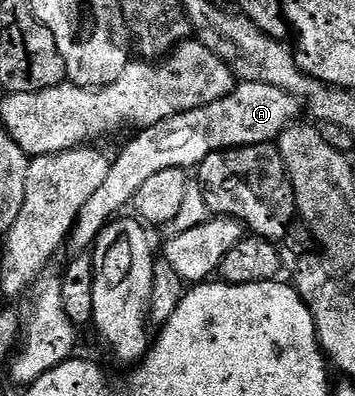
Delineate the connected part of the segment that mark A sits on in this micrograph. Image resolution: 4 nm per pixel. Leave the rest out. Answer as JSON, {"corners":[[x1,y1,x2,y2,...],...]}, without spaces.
{"corners":[[239,83,234,91,230,91,230,93,228,93,225,97,221,97,220,99,218,99,217,101,213,101,209,105,205,105,204,107,198,107,197,109,193,109,192,111,186,111,185,113,181,113,180,115,174,115,173,117,169,117,165,121,161,121,157,125,142,128,142,130,140,130,138,133,132,134,135,136,133,136,132,139,124,145,123,152,121,152,119,156,114,156,114,158,111,159,109,177,105,177,105,182,97,188,97,193,93,193,93,197,89,197,89,201,85,201,85,209,81,209,81,213,79,214,79,216,77,217,77,221,75,222,75,228,71,230,69,247,72,247,72,252,90,252,92,248,94,248,97,237,100,235,100,233,102,233,104,227,106,227,112,219,116,218,116,216,118,216,120,212,122,212,119,210,121,210,122,207,126,205,126,203,128,206,128,204,130,204,132,200,134,200,137,189,141,189,141,185,145,185,145,181,149,181,149,177,154,177,156,173,161,173,161,169,177,169,178,167,182,167,184,169,195,169,198,168,198,165,201,161,205,161,205,157,209,157,209,153,228,151,231,147,244,147,245,145,257,145,258,143,275,143,279,135,282,134,282,132,286,130,287,127,294,124,296,120,300,118,298,117,299,107,301,111,300,100,294,99,289,93,285,91,285,89,277,89,273,85]]}

